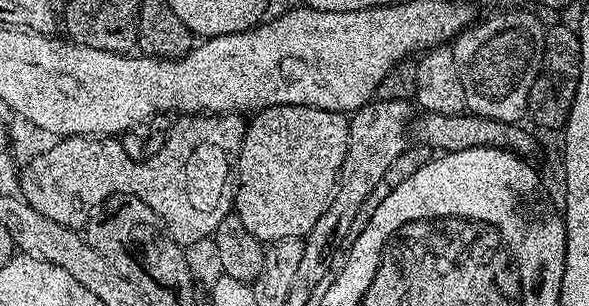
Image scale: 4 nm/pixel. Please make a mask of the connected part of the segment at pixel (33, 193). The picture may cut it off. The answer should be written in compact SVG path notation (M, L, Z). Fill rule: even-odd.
M239 113L215 115L184 115L170 125L162 151L145 161L135 161L126 155L122 143L116 137L65 137L36 158L26 161L24 170L18 173L19 196L38 215L54 219L54 223L67 225L69 229L83 230L88 224L87 211L95 210L109 197L128 193L142 199L160 217L169 237L181 247L196 245L215 234L218 223L226 219L234 209L234 166L242 147L246 121Z

